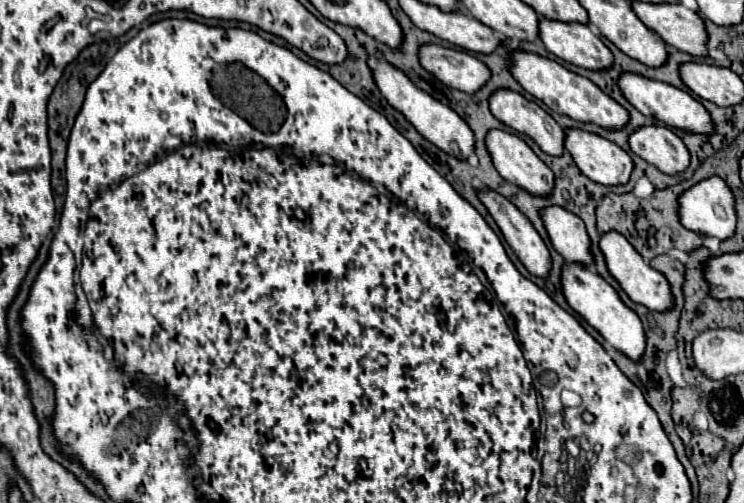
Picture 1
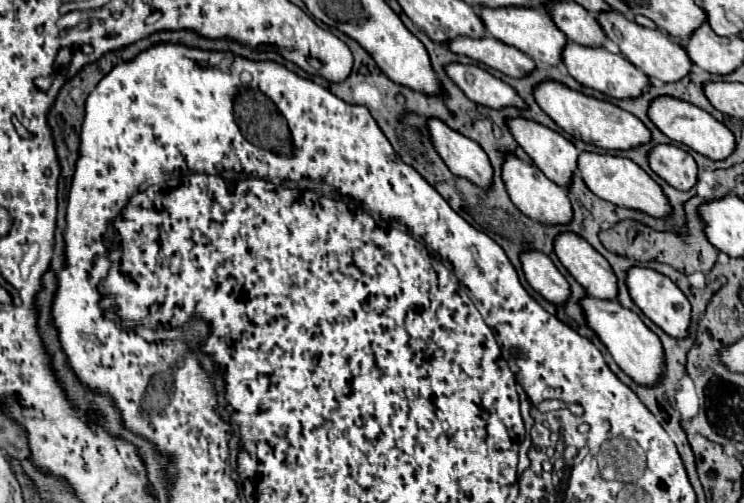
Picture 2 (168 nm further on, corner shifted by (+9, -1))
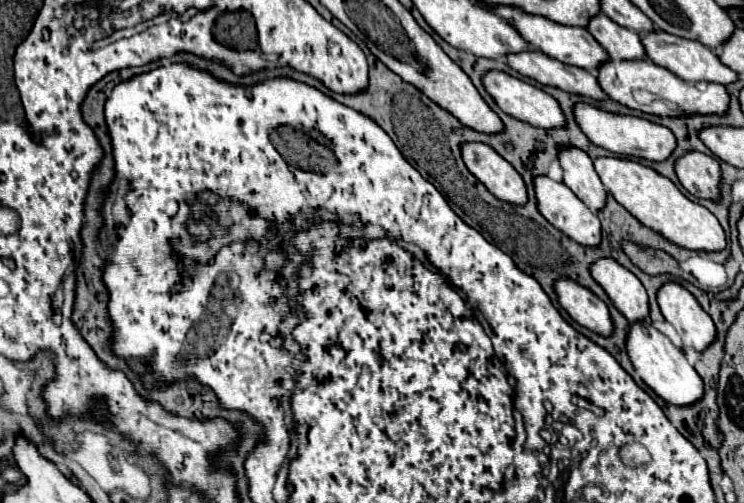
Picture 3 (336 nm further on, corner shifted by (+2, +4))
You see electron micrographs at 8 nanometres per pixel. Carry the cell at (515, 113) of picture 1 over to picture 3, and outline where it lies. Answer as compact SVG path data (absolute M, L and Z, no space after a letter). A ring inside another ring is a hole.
M564 149L558 161L564 169L564 183L574 191L574 195L582 199L590 211L604 209L608 191L594 171L592 159L580 149Z

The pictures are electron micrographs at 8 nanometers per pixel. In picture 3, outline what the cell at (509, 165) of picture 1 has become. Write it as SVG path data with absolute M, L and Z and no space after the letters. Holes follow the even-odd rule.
M536 177L534 183L536 183L538 209L556 229L560 229L564 235L568 235L570 239L574 239L580 245L586 245L586 247L598 247L600 245L602 227L600 227L600 219L596 213L592 213L564 183L556 183L550 177Z

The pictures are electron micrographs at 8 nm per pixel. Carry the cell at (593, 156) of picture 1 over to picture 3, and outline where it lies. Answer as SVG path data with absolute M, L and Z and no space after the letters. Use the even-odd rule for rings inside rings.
M598 157L594 161L594 167L604 187L622 207L626 207L642 225L660 233L674 245L704 253L720 253L728 247L726 233L718 223L718 219L700 203L694 203L688 197L684 197L670 179L662 177L654 169L644 167L638 161L620 157Z

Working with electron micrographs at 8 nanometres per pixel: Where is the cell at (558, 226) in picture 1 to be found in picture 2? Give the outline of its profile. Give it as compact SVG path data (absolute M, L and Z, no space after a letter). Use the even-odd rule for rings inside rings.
M561 232L553 240L553 248L569 274L595 298L617 298L617 278L609 262L585 238L573 232Z

